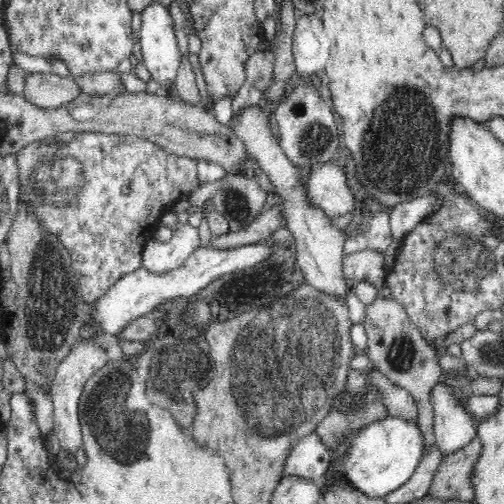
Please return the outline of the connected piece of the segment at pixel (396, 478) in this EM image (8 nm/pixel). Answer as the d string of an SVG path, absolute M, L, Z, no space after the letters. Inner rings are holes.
M382 417L367 424L352 442L351 451L340 471L346 473L356 488L362 488L368 496L386 496L400 488L421 462L426 452L422 428L414 417Z

